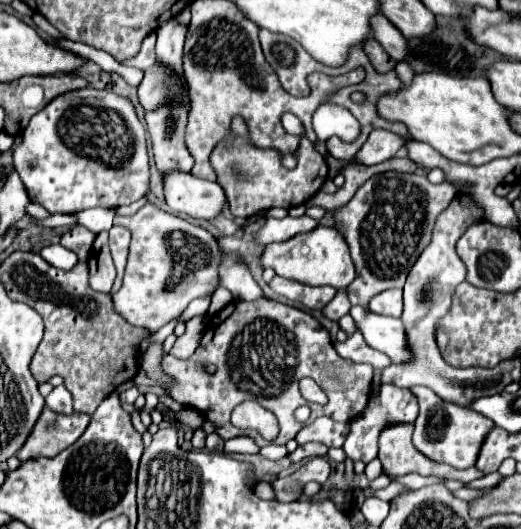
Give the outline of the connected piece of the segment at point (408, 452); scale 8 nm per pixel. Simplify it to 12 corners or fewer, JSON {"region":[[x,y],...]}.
{"region":[[414,425],[386,427],[378,459],[388,475],[440,475],[470,483],[482,473],[434,463],[412,445]]}

